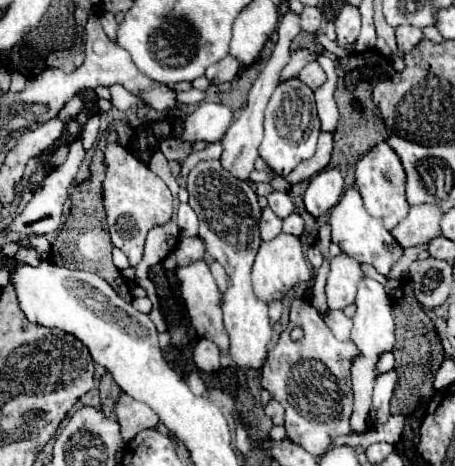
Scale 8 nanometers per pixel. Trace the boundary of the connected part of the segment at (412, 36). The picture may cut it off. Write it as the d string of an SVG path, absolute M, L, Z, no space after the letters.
M401 25L395 29L395 33L397 33L397 45L403 53L409 53L423 39L423 29L411 25Z

